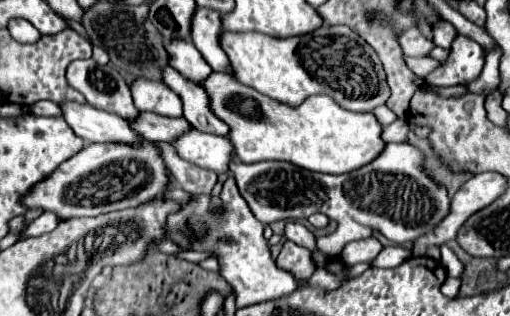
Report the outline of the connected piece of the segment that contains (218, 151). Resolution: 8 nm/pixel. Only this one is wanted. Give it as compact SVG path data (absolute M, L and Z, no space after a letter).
M189 129L171 143L177 155L193 165L207 167L215 173L229 173L233 145L227 137L215 137L197 129Z

